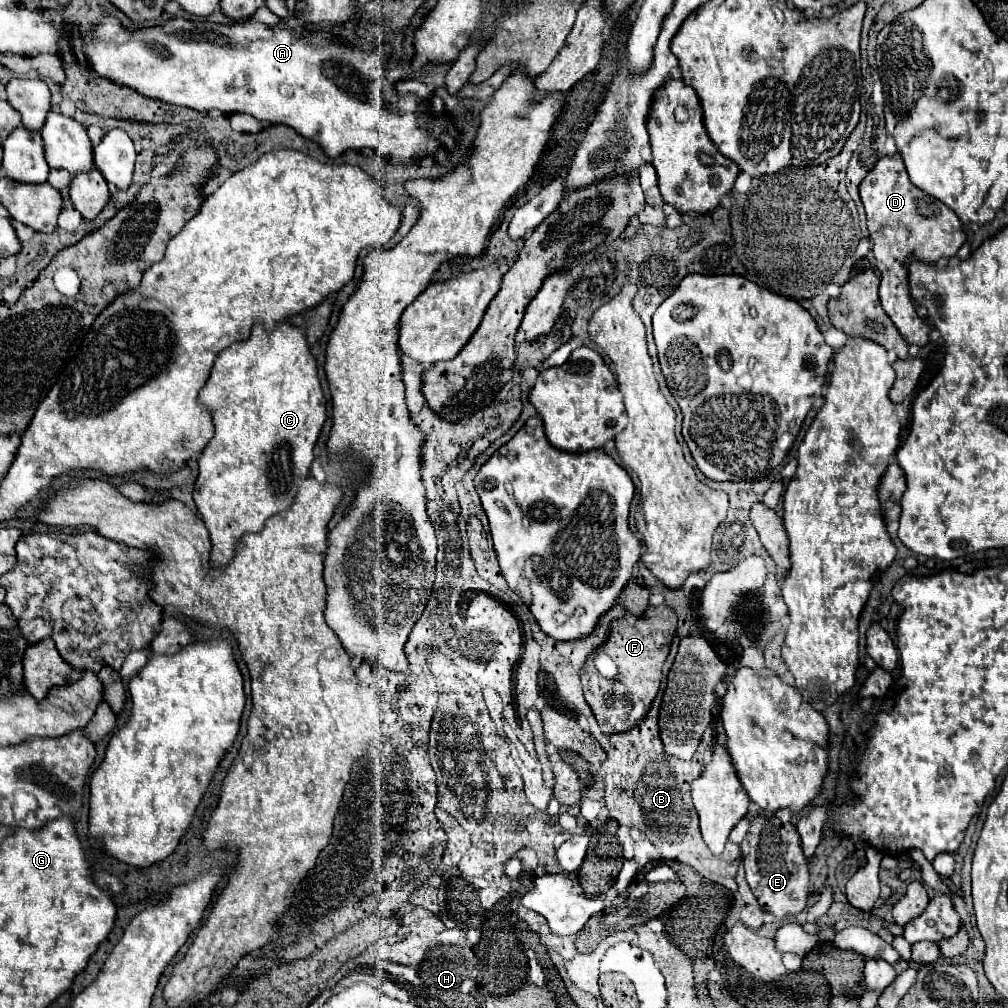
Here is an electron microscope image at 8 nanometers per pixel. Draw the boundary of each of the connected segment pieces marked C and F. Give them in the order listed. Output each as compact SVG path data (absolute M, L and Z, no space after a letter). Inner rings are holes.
M286 323L276 325L272 333L266 333L260 325L252 327L246 341L230 345L216 357L198 403L210 411L216 433L198 459L194 503L210 533L210 563L212 567L224 567L232 561L242 535L258 533L268 517L286 511L294 503L298 485L310 475L314 445L326 421L326 401L304 331Z
M662 605L656 609L648 609L644 615L636 619L634 625L626 621L626 617L614 621L610 625L608 639L604 641L606 651L612 653L612 659L618 663L618 675L616 679L602 677L596 667L590 667L590 659L584 663L584 671L580 671L582 687L586 701L604 733L618 733L634 727L638 721L642 721L660 689L662 681L662 663L668 655L668 645L676 633L676 613ZM604 695L610 695L612 705L606 705Z

